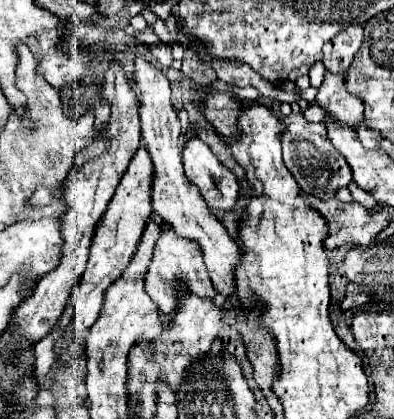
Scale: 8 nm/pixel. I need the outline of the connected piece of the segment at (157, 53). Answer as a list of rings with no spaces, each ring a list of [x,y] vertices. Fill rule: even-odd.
[[[166,44],[166,46],[155,46],[150,45],[150,50],[153,53],[153,56],[155,56],[155,60],[161,64],[161,66],[171,66],[173,62],[172,57],[172,49],[169,44]]]

